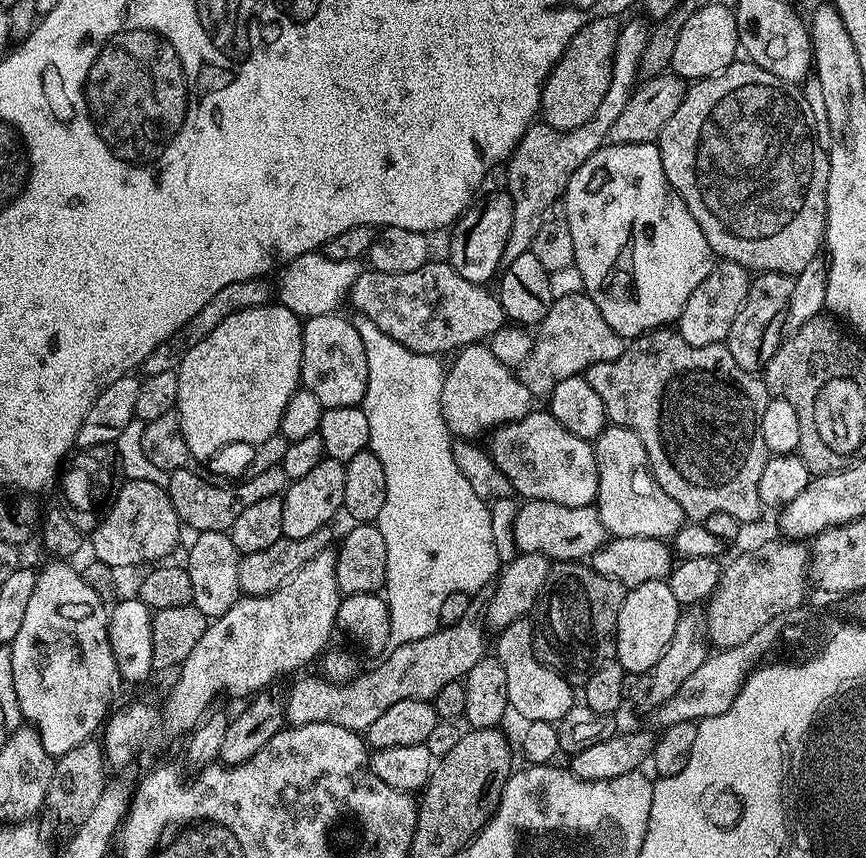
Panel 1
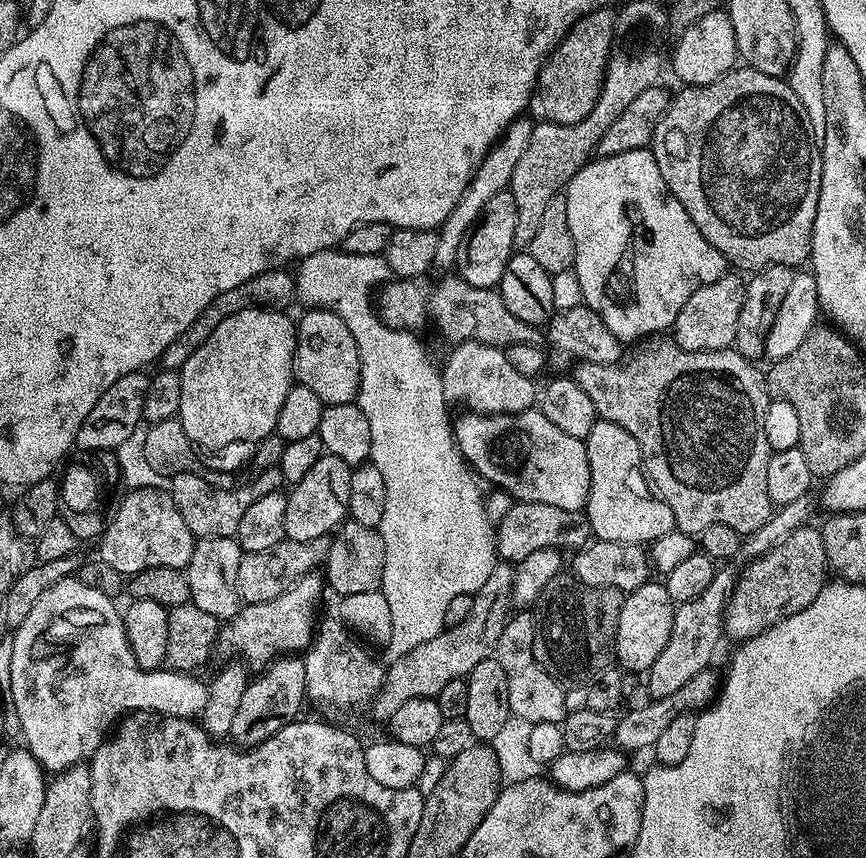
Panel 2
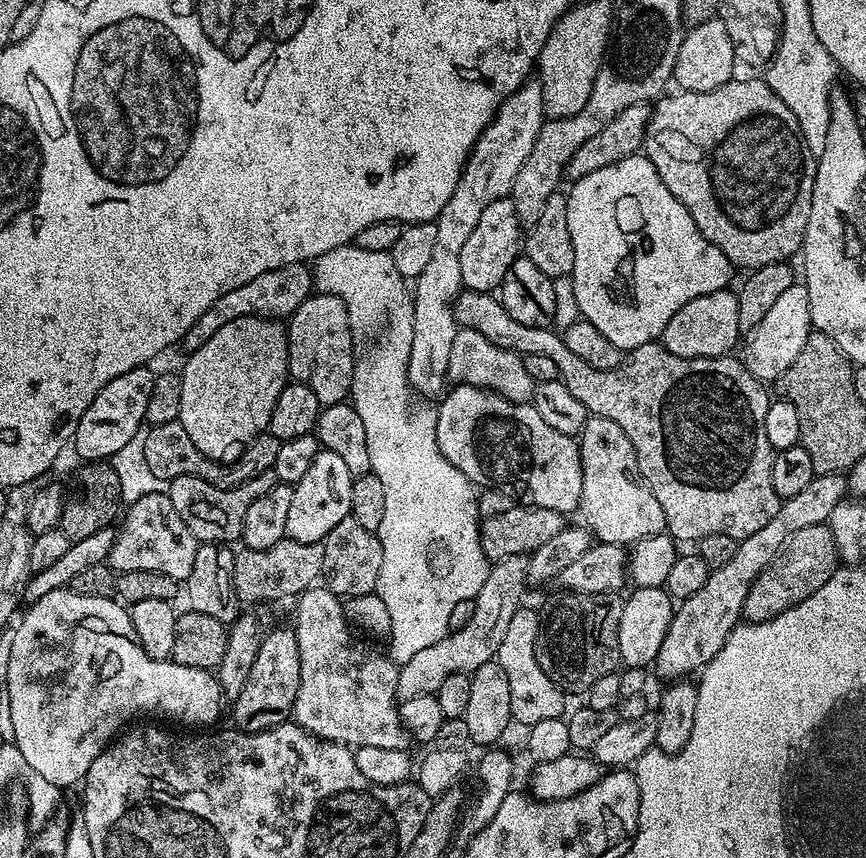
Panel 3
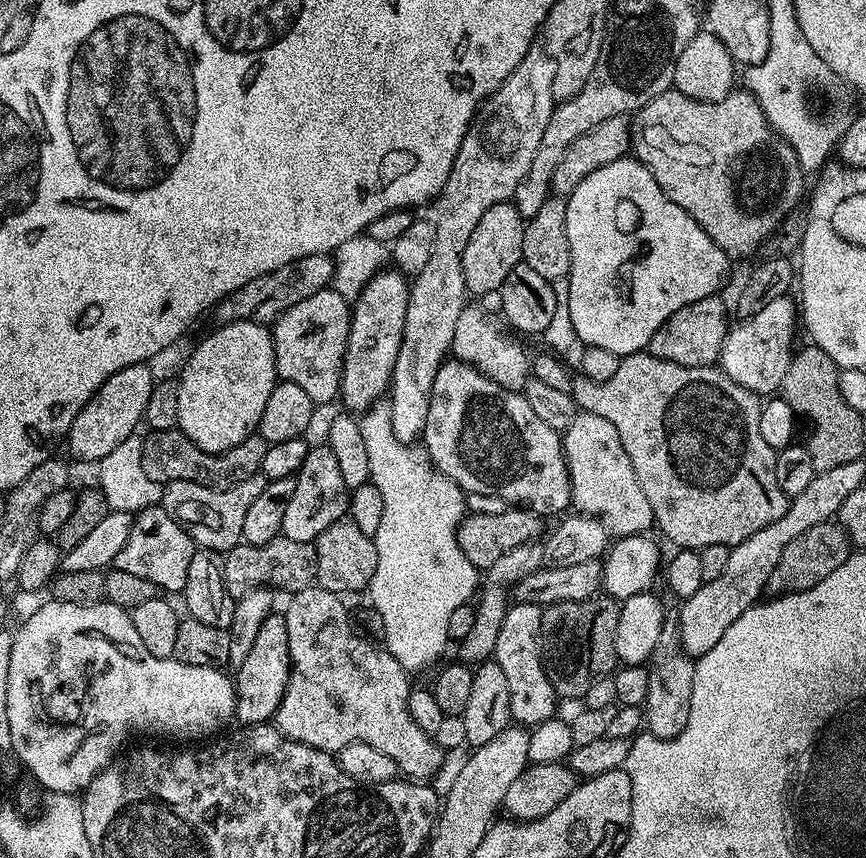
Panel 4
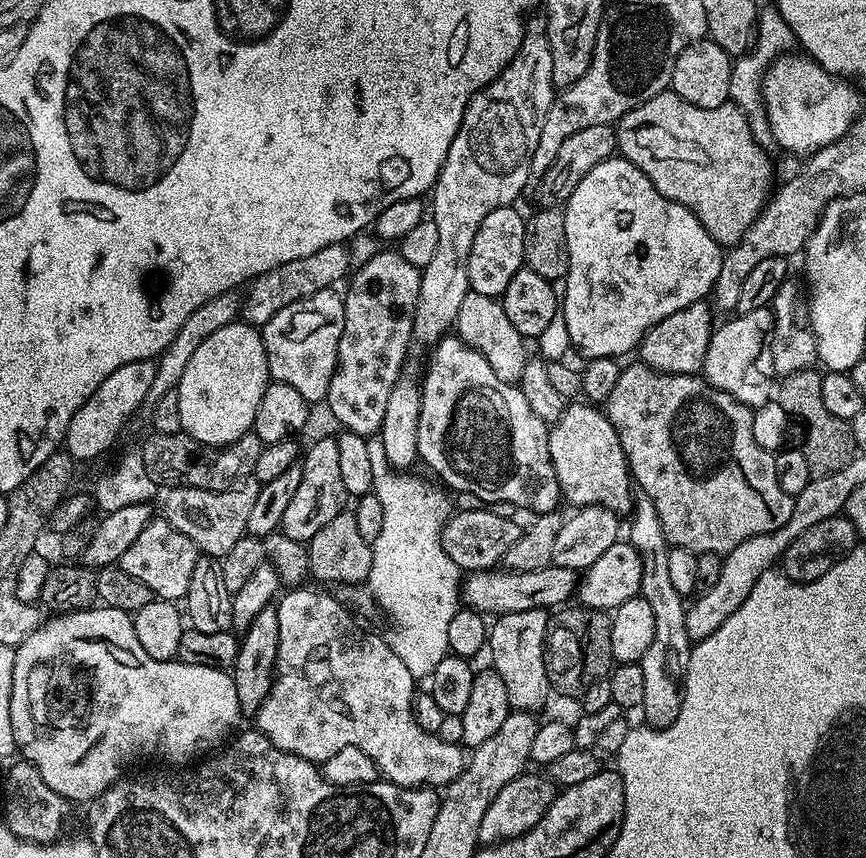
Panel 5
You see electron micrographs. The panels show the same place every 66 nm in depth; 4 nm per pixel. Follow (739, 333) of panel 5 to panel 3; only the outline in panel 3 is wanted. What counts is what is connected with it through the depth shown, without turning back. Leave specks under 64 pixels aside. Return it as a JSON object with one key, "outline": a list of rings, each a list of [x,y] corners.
{"outline":[[[793,282],[785,293],[770,306],[758,326],[752,328],[743,341],[741,363],[749,373],[761,382],[777,381],[791,363],[798,358],[806,338],[812,333],[809,318],[809,294],[802,282]]]}

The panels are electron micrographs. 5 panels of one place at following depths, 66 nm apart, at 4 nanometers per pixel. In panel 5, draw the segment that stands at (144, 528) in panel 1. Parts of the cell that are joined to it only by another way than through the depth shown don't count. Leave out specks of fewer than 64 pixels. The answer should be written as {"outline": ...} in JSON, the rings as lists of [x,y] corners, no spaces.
{"outline":[[[154,518],[148,523],[146,530],[138,534],[138,539],[130,545],[130,550],[122,554],[118,566],[126,570],[126,574],[138,578],[138,582],[150,586],[153,597],[180,602],[185,599],[195,562],[201,555],[200,549],[194,542],[190,542],[190,538],[186,538],[186,534],[174,530],[174,526],[170,526],[168,520]]]}

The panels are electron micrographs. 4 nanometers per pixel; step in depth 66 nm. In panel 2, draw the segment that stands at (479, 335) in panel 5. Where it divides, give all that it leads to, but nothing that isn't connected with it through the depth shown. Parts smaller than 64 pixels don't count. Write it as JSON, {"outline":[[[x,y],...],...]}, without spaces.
{"outline":[[[462,340],[440,368],[440,381],[445,401],[449,405],[465,404],[469,412],[483,412],[485,416],[510,415],[511,412],[529,411],[538,400],[535,379],[514,370],[505,349],[486,346],[482,342]]]}

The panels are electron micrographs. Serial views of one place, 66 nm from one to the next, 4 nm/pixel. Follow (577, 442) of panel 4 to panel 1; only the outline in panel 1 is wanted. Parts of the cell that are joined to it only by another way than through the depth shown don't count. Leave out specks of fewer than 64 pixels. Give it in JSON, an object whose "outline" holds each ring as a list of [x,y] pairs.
{"outline":[[[605,427],[594,441],[598,462],[598,490],[594,507],[600,516],[602,526],[606,526],[609,537],[654,538],[667,541],[686,522],[683,510],[658,486],[648,469],[646,450],[642,438],[629,428]]]}

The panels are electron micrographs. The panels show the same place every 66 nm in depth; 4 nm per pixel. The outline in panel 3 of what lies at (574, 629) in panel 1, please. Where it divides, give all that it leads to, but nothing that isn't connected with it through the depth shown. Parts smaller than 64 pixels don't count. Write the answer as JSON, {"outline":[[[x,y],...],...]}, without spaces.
{"outline":[[[560,590],[557,593],[545,602],[540,612],[540,633],[536,639],[538,666],[546,670],[561,692],[584,694],[598,678],[617,671],[618,622],[624,600],[614,592],[582,594]]]}

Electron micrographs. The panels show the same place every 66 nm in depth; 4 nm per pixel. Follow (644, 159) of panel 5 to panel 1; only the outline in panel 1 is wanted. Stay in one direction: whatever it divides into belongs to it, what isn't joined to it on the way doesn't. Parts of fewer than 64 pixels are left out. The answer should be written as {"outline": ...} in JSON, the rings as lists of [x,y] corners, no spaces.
{"outline":[[[734,62],[726,70],[705,80],[695,81],[685,91],[678,110],[670,117],[670,122],[660,131],[658,147],[662,158],[662,170],[666,170],[666,178],[670,186],[682,198],[682,202],[690,210],[694,222],[702,230],[706,242],[717,257],[738,262],[753,273],[781,272],[790,277],[805,270],[812,259],[819,257],[824,243],[824,223],[826,222],[826,182],[828,181],[828,150],[816,137],[816,124],[812,121],[812,112],[804,105],[800,96],[795,96],[793,89],[774,74],[751,62]]]}

